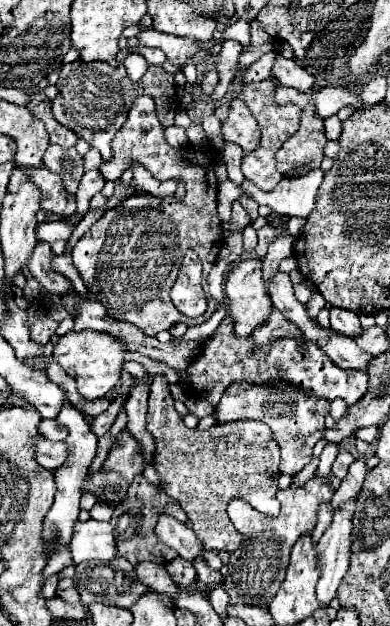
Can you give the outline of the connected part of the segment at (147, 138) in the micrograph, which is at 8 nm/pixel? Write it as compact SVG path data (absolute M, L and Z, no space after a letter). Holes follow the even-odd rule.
M141 95L137 97L137 101L131 105L127 123L115 133L113 141L111 141L111 159L103 161L103 165L99 167L101 175L105 180L115 180L127 169L129 165L143 165L155 179L175 179L175 181L183 181L185 183L186 194L184 198L177 201L175 197L153 197L151 194L130 196L121 201L117 207L113 207L91 229L89 233L85 233L77 245L73 247L71 255L73 255L73 265L79 271L79 275L83 277L87 289L89 289L89 297L99 301L113 319L119 321L127 321L137 325L145 335L155 337L159 331L169 329L175 323L185 323L185 325L201 325L205 323L213 313L215 313L215 305L213 299L207 291L207 275L211 271L211 267L217 261L217 255L221 251L221 247L225 245L225 235L223 235L223 227L221 227L221 219L217 217L217 177L215 177L215 157L217 151L215 147L205 141L203 145L195 147L195 145L183 145L183 147L171 147L163 135L163 127L157 119L155 113L155 101L149 95ZM187 249L193 249L201 261L203 261L203 289L209 301L209 309L197 317L191 319L183 313L179 313L169 297L169 291L177 279L177 271L181 267L181 261L187 253Z

